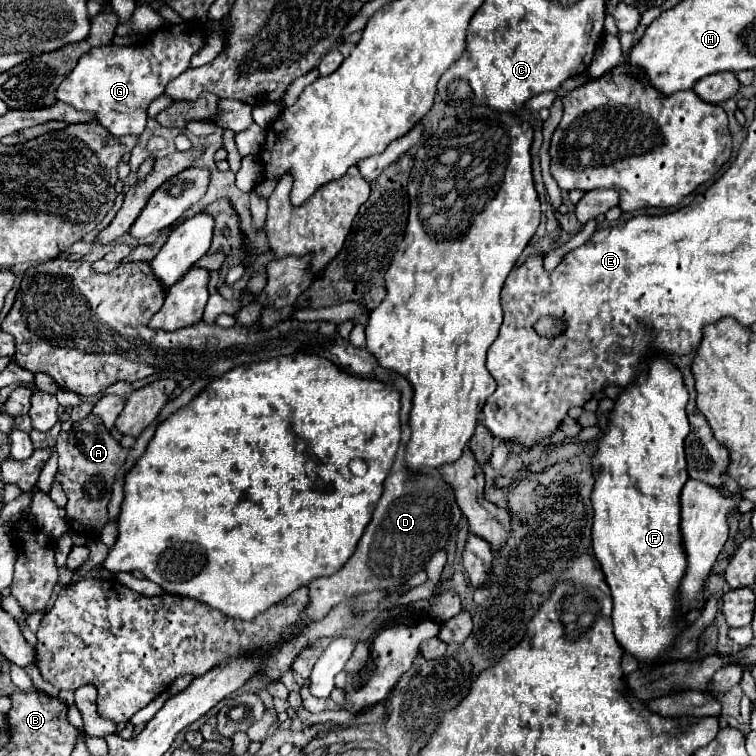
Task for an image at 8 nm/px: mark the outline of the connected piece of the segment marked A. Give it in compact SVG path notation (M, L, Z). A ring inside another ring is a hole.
M90 413L86 419L76 421L68 433L60 433L56 441L58 451L58 475L56 479L62 483L62 489L68 497L66 505L66 521L72 527L72 531L80 531L80 535L88 539L98 539L104 525L108 523L106 517L106 505L112 497L112 485L120 471L120 467L126 463L126 457L130 455L130 449L122 447L110 431L104 427L102 419L94 413Z

